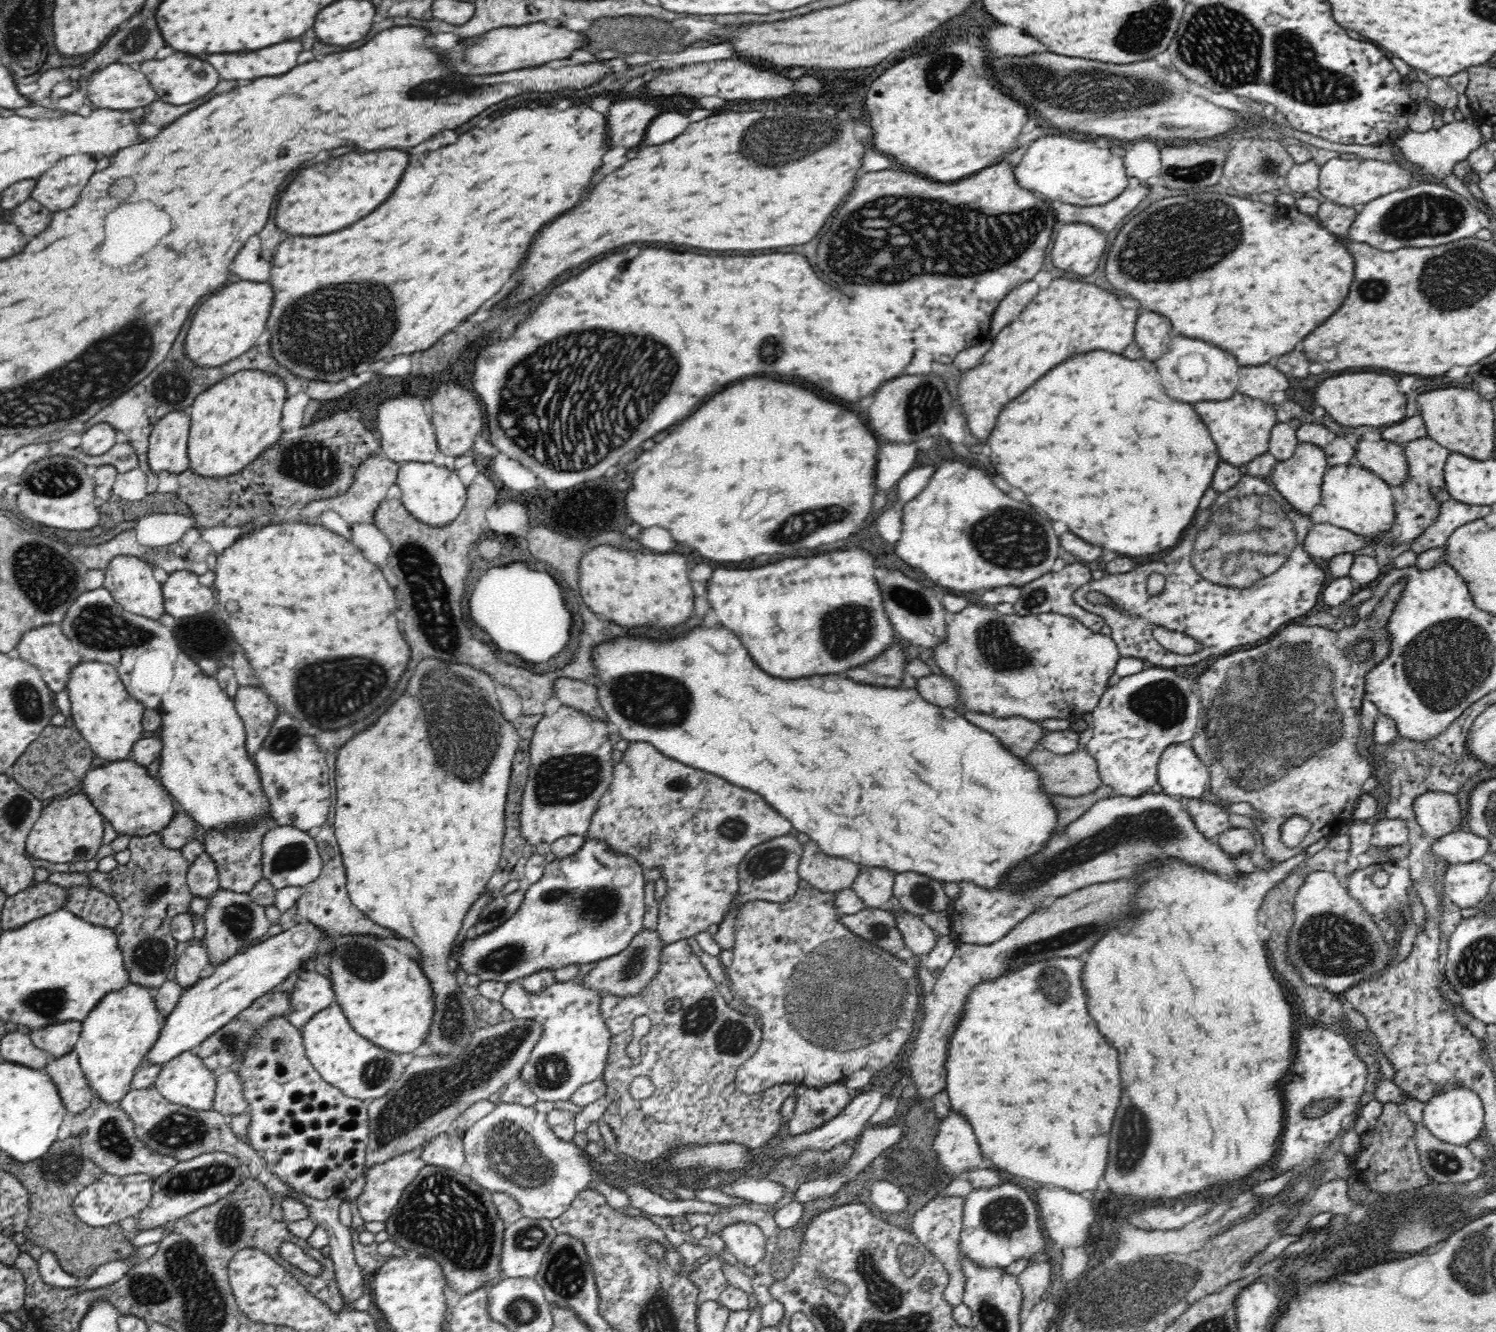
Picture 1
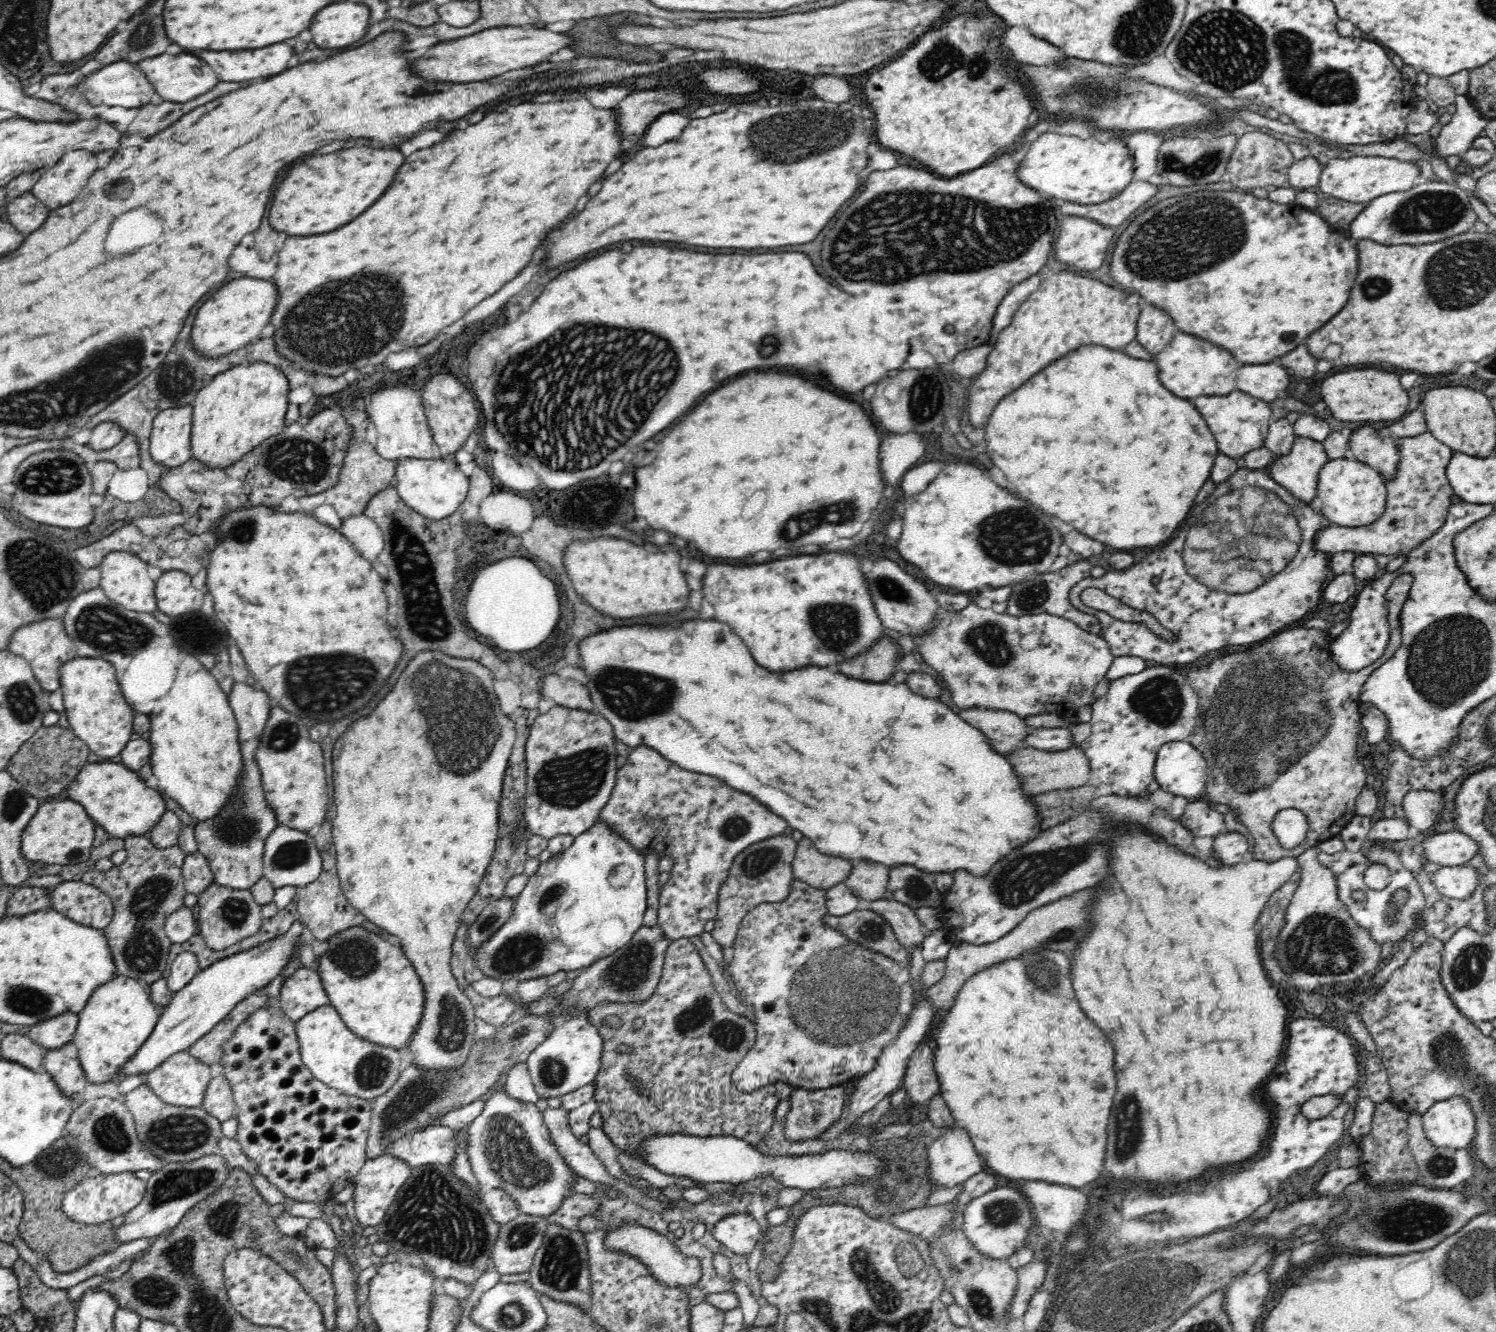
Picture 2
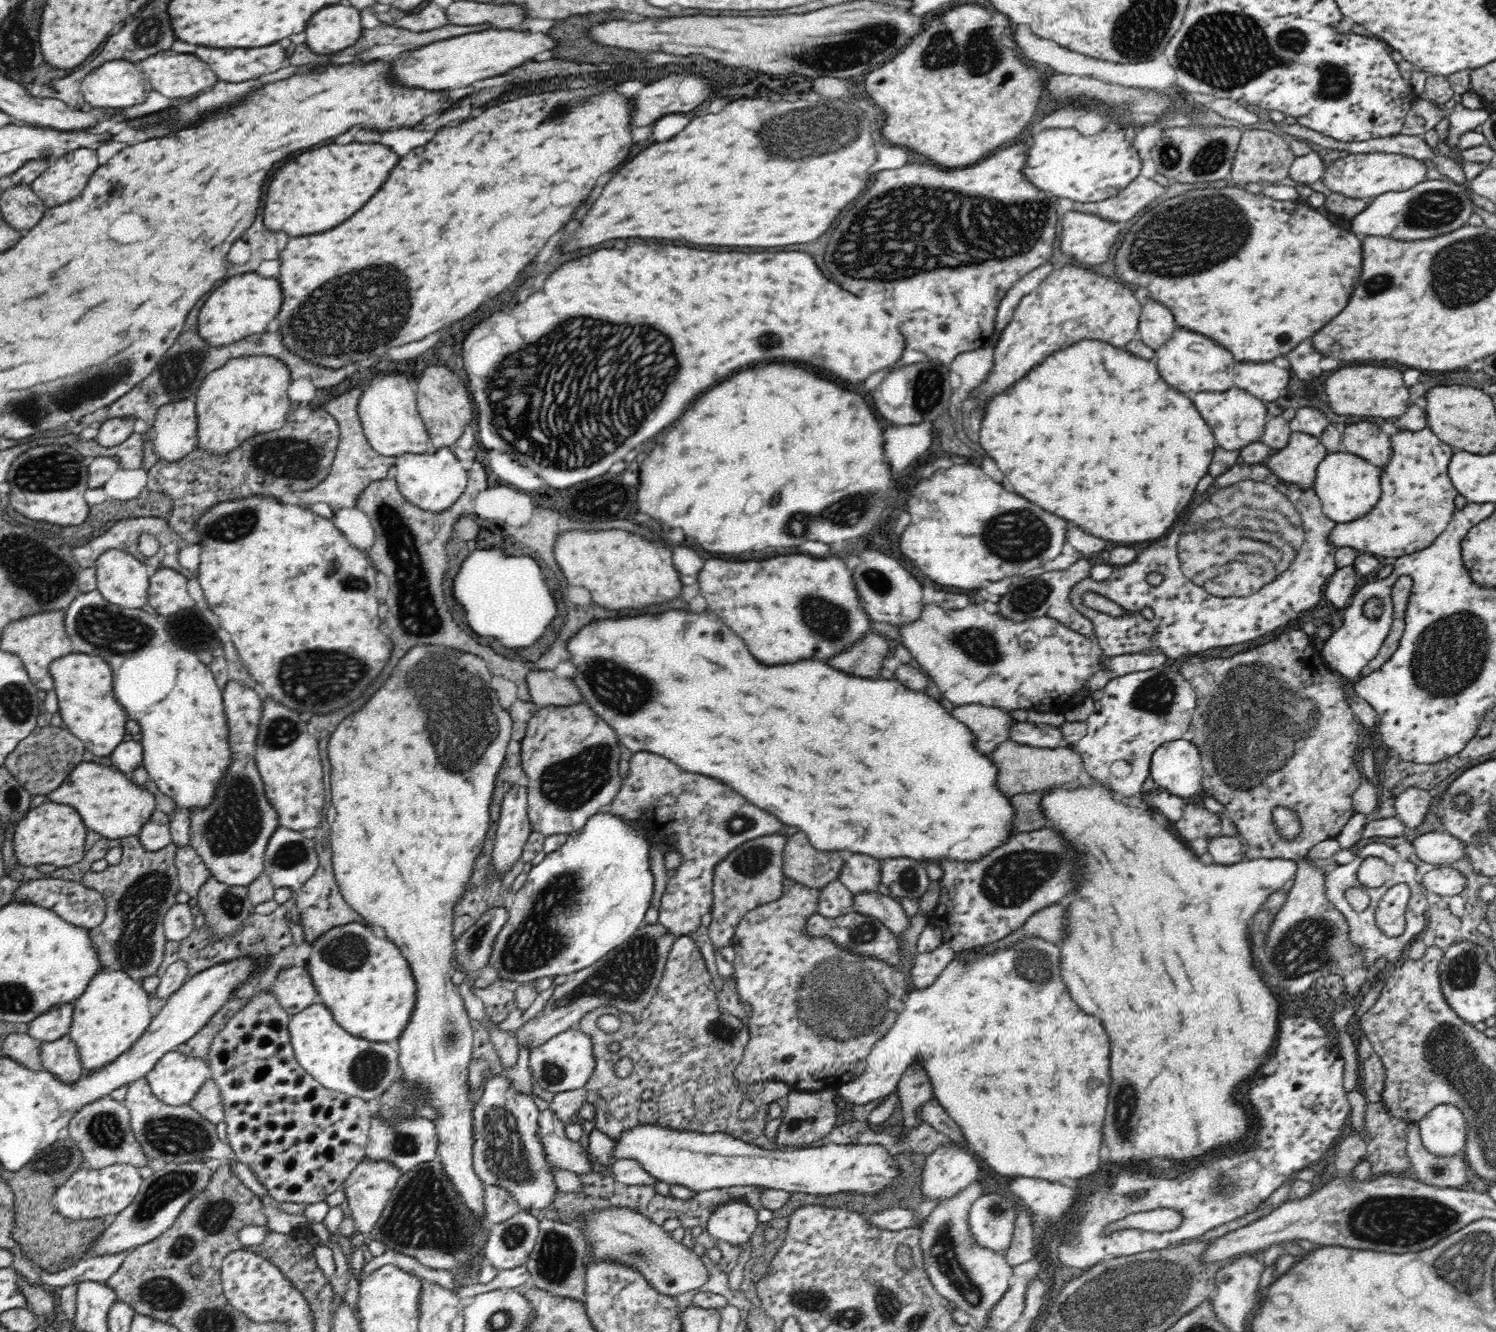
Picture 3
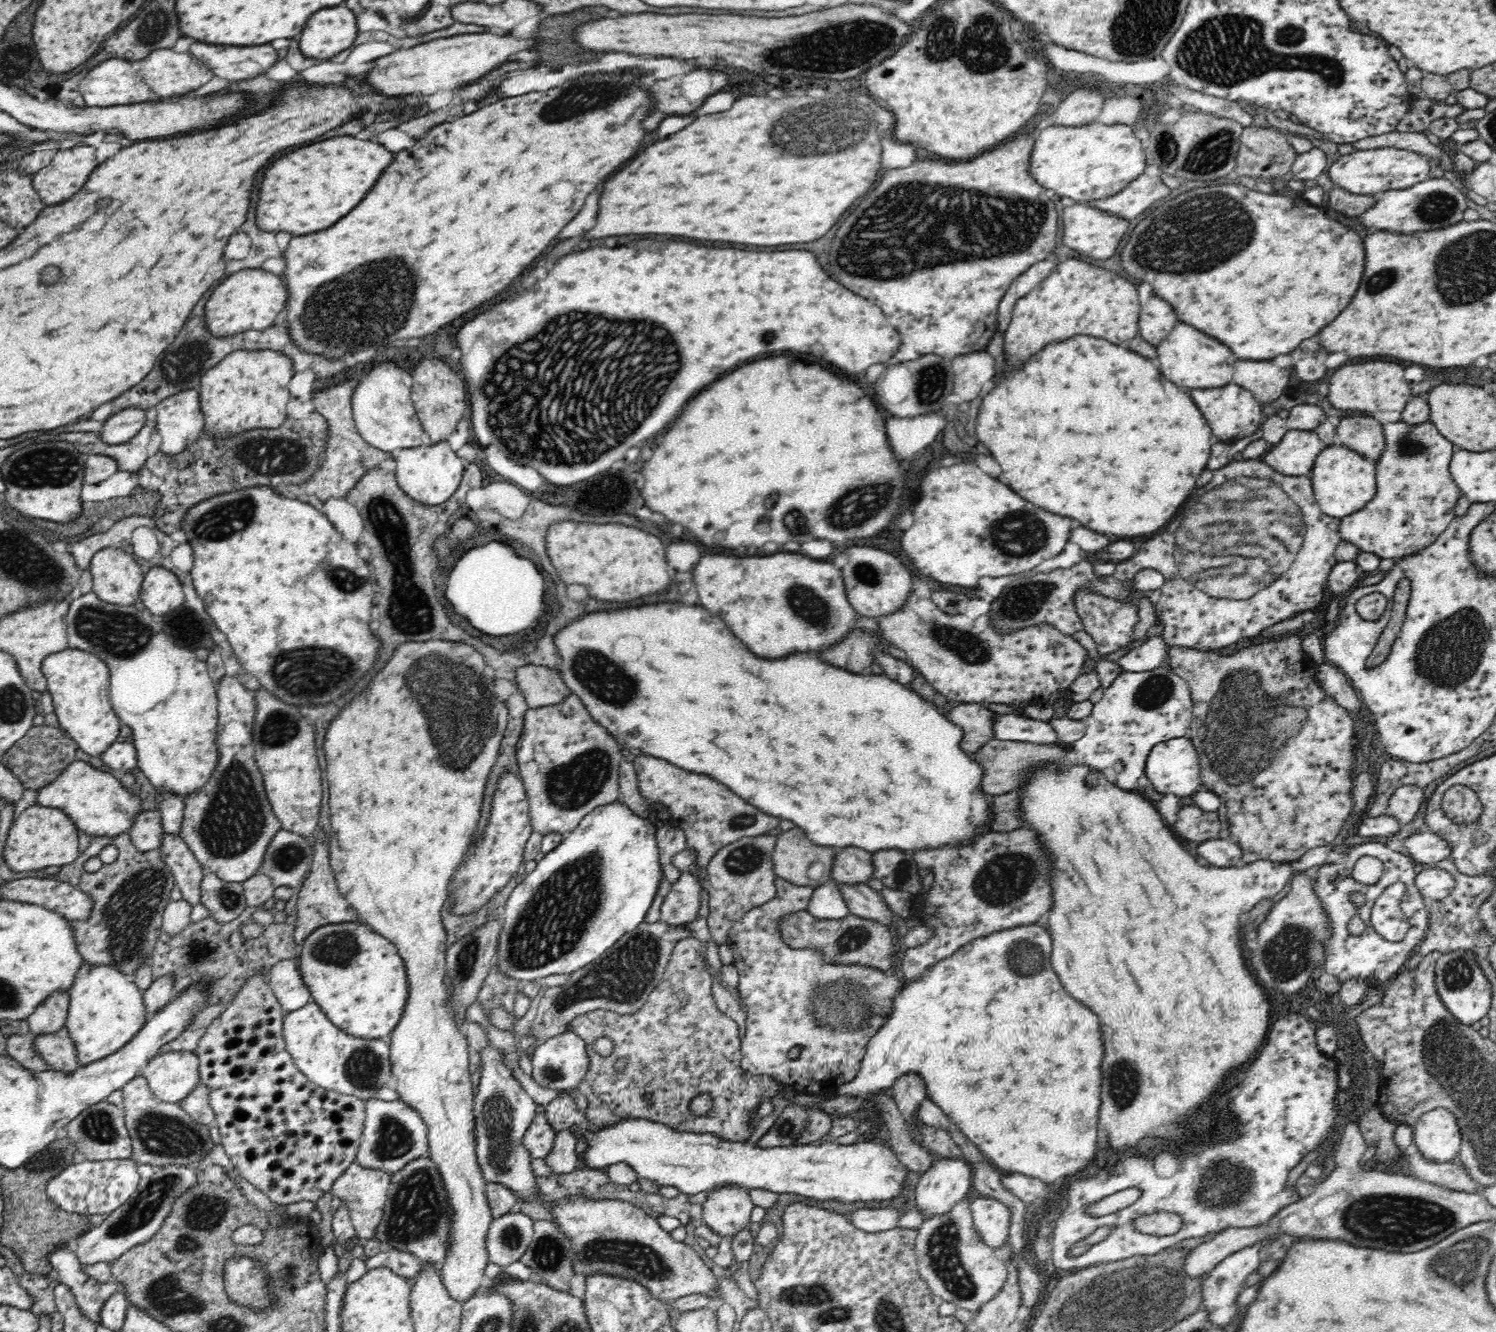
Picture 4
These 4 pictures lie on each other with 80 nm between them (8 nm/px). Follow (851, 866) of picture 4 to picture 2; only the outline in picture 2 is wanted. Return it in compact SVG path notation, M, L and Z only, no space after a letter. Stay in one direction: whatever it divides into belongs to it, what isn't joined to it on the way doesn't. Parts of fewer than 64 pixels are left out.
M863 858L850 859L852 870L846 876L846 886L862 900L878 900L886 894L888 867Z

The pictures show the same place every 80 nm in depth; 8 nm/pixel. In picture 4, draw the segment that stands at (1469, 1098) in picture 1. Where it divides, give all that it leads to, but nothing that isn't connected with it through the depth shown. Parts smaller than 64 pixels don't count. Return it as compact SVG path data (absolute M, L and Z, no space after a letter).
M1446 1108L1425 1112L1412 1126L1412 1145L1424 1160L1434 1164L1455 1162L1461 1150L1460 1127Z

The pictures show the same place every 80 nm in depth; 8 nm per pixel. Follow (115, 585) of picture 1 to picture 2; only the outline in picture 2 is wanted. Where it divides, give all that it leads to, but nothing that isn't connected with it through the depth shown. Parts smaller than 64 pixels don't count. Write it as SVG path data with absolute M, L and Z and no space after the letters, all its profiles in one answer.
M114 551L106 554L98 566L100 569L99 587L114 604L136 612L156 610L154 580L148 576L148 564L130 552Z

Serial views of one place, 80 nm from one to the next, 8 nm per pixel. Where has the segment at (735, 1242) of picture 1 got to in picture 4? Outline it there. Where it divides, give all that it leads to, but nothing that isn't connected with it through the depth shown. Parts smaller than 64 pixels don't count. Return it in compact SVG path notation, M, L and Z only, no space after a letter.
M723 1185L707 1194L707 1200L702 1205L703 1223L714 1233L734 1237L741 1229L748 1228L755 1207L748 1189Z

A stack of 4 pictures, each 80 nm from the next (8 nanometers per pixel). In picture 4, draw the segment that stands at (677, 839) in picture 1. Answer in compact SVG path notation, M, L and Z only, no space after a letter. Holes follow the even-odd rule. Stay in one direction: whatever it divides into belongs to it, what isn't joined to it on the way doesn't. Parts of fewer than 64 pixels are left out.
M646 755L636 756L632 763L637 772L642 796L649 804L655 802L664 804L672 813L672 818L667 824L684 831L687 846L693 848L697 863L704 868L704 883L706 883L706 864L718 852L718 848L736 842L740 838L760 836L779 824L776 816L750 805L741 796L736 796L733 790L728 790L724 784L708 776L682 772L682 768L676 768L666 760ZM682 873L661 906L661 918L670 926L685 926L696 920L702 888L690 873Z

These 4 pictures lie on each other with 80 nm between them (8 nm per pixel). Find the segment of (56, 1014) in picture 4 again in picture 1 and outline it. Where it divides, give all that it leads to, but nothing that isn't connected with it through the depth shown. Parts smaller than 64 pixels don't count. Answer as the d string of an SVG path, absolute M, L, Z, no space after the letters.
M64 1020L56 1022L38 1030L30 1030L29 1035L34 1044L44 1052L53 1056L64 1056L68 1050L73 1050L78 1042L82 1030L82 1023L77 1020Z

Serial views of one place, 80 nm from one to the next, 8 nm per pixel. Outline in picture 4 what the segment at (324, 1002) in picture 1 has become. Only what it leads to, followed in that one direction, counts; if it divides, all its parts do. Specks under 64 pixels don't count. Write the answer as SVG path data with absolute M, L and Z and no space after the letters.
M295 959L276 962L267 977L274 996L285 1011L296 1010L312 1001L306 985L302 983Z

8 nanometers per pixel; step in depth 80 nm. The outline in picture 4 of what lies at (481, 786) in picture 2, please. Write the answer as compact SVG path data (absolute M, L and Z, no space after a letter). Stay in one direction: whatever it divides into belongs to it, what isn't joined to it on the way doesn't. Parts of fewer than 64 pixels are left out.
M430 640L430 642L406 642L396 648L392 658L386 662L386 666L374 674L370 684L366 686L364 692L360 692L354 700L350 700L348 706L340 710L340 714L332 720L332 724L326 730L324 736L324 752L326 752L326 776L328 776L328 790L330 790L330 822L331 834L326 843L329 849L329 861L335 874L339 891L346 897L347 902L355 908L357 914L364 917L366 924L371 926L371 930L387 938L394 944L398 955L404 961L406 969L406 979L408 979L408 998L404 1004L404 1012L400 1022L392 1028L386 1040L390 1045L390 1077L393 1082L393 1088L398 1095L398 1100L404 1102L410 1108L420 1114L420 1119L426 1124L428 1129L428 1147L429 1159L437 1167L440 1179L442 1180L445 1191L447 1192L447 1204L451 1208L451 1222L449 1223L449 1239L446 1244L446 1258L439 1266L439 1272L442 1283L449 1293L451 1300L456 1300L463 1305L478 1295L476 1293L484 1282L485 1268L489 1263L489 1254L486 1248L486 1238L490 1224L494 1220L492 1208L489 1207L488 1198L485 1194L485 1185L482 1169L478 1165L478 1154L476 1154L477 1138L475 1135L475 1116L473 1115L474 1090L472 1090L472 1080L470 1080L470 1064L468 1063L468 1052L466 1048L466 1038L464 1029L458 1029L454 1023L454 1013L452 1007L446 1002L448 991L444 989L445 982L442 980L446 972L446 951L447 938L444 925L442 925L442 908L446 904L448 896L448 882L452 876L452 870L458 866L462 860L466 846L470 844L472 836L478 832L478 818L480 818L480 809L482 798L484 798L484 788L486 788L486 778L490 768L496 762L496 752L501 747L501 741L508 724L509 711L504 701L496 698L493 691L494 674L488 667L484 657L473 646L462 644L462 642L452 642L443 640Z

